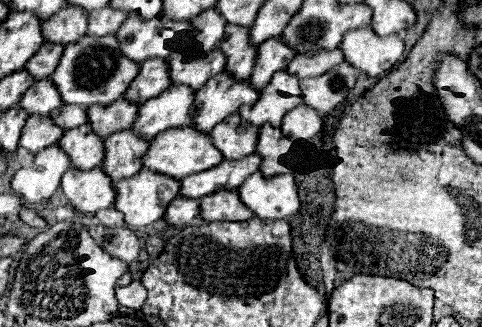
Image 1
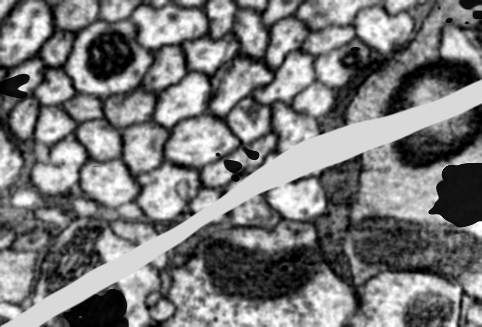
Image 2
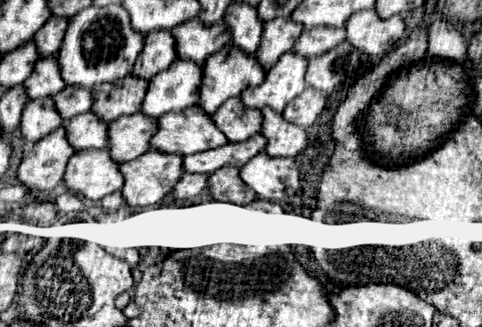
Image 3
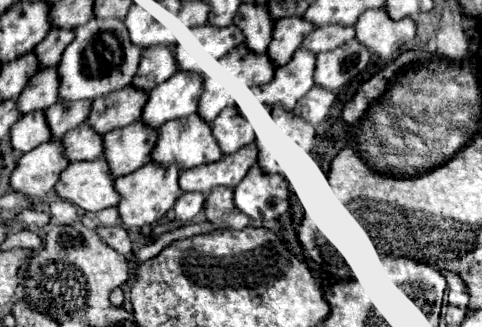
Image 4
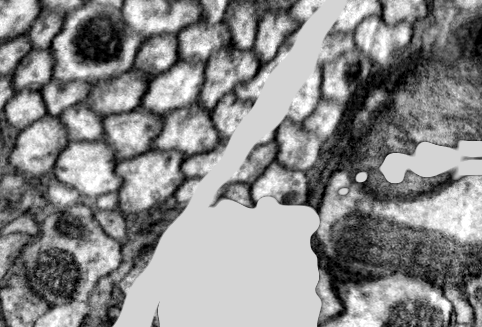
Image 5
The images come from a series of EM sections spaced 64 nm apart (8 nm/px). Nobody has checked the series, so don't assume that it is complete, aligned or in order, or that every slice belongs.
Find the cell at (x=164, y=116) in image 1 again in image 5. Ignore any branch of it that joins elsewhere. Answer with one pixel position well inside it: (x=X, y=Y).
(x=179, y=87)

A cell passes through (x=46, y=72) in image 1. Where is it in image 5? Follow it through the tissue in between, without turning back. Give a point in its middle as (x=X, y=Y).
(x=41, y=32)

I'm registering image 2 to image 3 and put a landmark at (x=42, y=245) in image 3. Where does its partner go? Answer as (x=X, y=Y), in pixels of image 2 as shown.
(x=61, y=238)

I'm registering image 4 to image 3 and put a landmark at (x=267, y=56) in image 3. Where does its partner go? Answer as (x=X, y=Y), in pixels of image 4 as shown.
(x=274, y=59)

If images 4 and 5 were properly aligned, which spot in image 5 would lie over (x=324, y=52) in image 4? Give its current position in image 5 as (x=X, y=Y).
(x=327, y=67)

